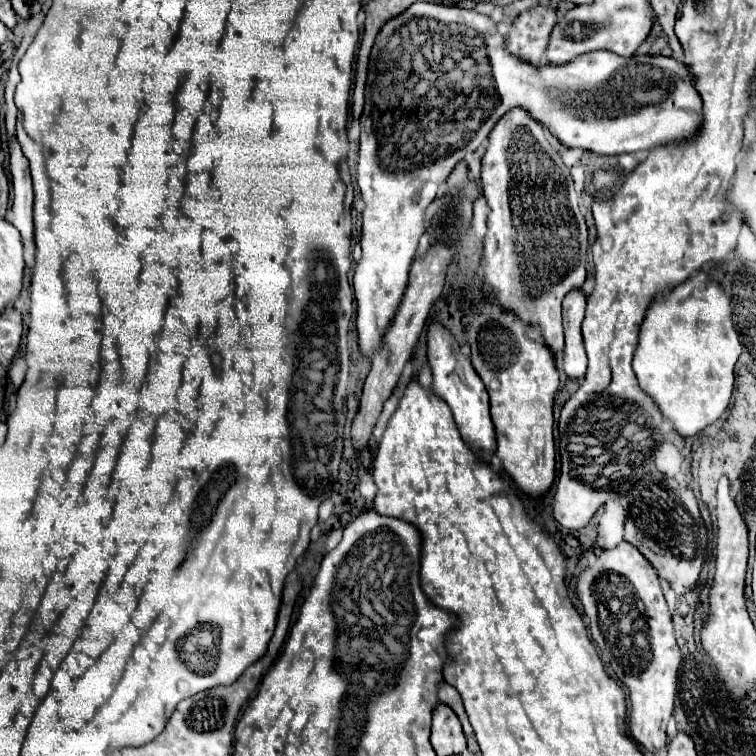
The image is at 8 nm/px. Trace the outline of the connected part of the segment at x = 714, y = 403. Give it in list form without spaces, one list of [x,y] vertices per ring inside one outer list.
[[[700,270],[694,278],[652,298],[640,326],[640,340],[632,364],[642,390],[654,398],[664,418],[674,424],[674,430],[682,436],[694,436],[708,424],[716,422],[728,408],[734,388],[734,368],[730,366],[736,364],[738,356],[740,340],[732,324],[730,298],[718,282],[710,280],[708,274]]]

